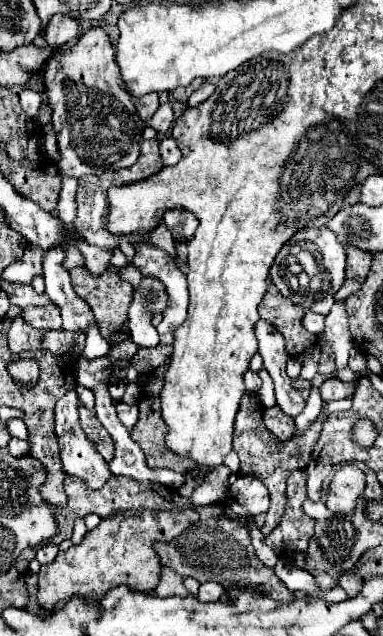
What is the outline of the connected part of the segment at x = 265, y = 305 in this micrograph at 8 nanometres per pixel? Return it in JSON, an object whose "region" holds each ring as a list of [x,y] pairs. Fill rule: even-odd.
{"region":[[[276,285],[268,287],[264,301],[260,303],[260,317],[284,335],[288,355],[300,355],[316,343],[316,335],[308,333],[302,325],[304,315],[306,309],[282,297]]]}

